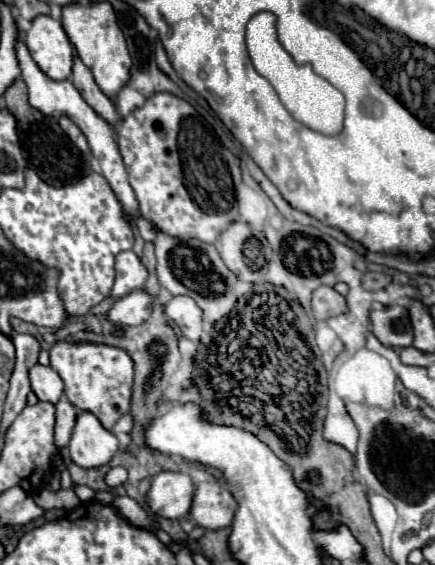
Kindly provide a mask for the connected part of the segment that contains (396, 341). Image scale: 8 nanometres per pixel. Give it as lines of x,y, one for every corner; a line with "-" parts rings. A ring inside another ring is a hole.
404,306
372,310
372,332
388,348
408,348
414,344
414,330

